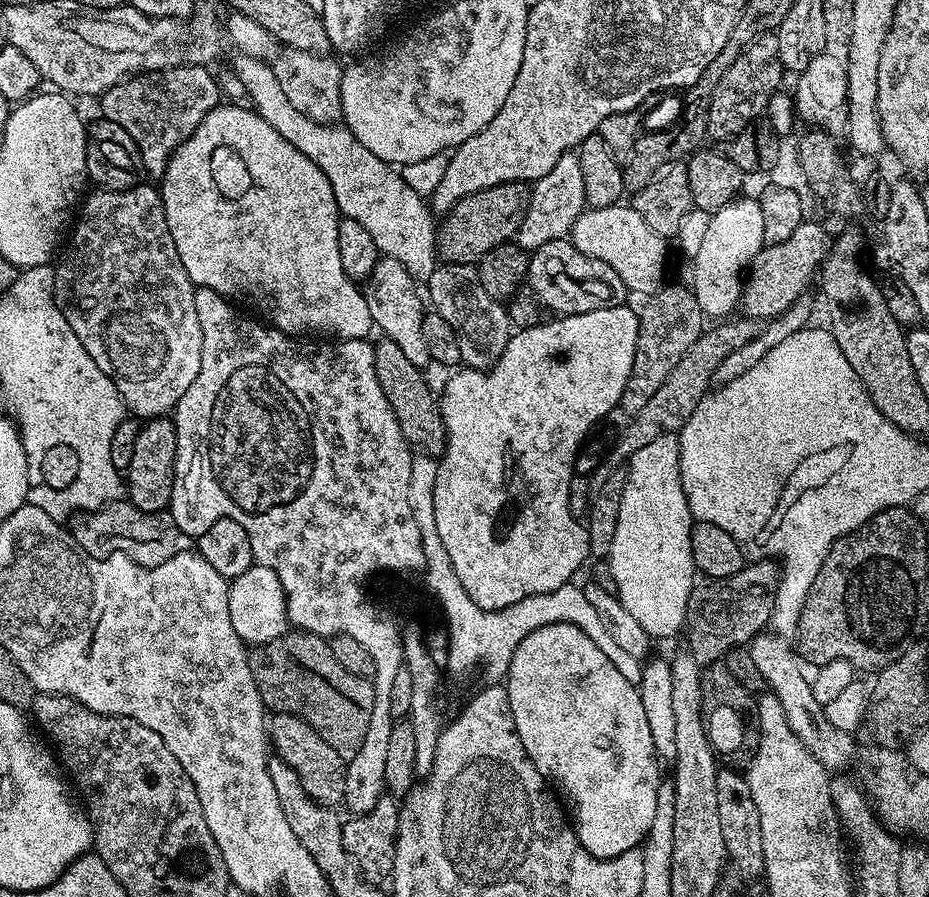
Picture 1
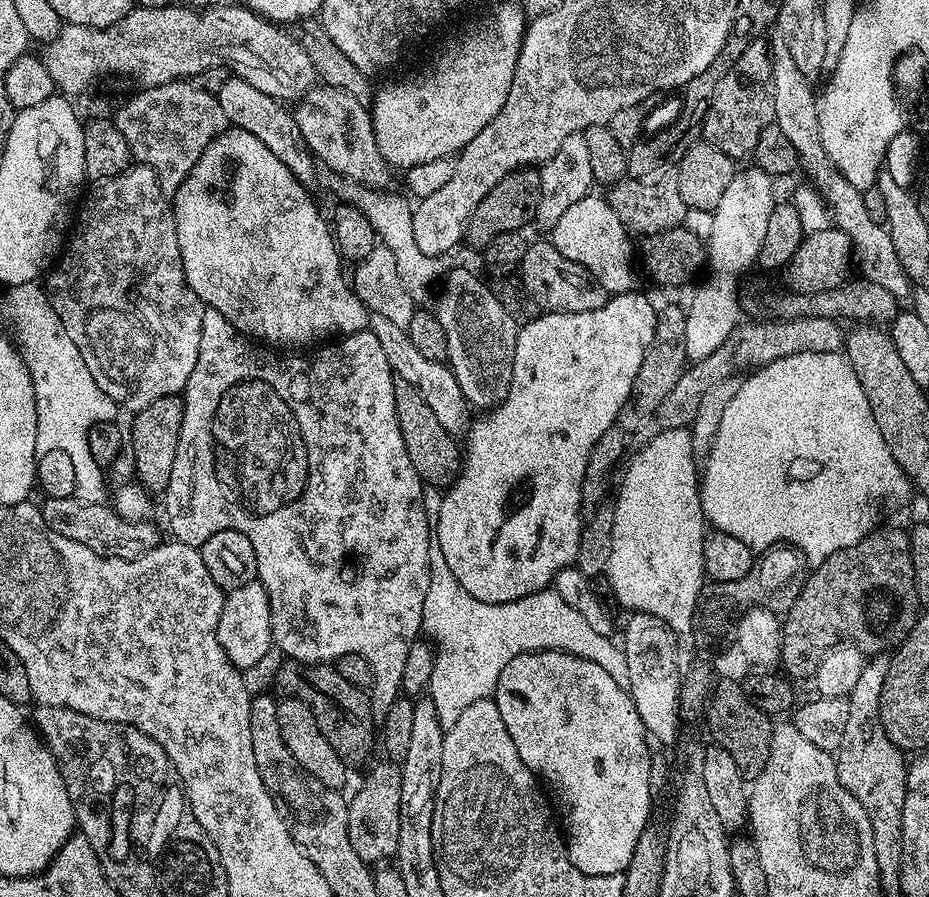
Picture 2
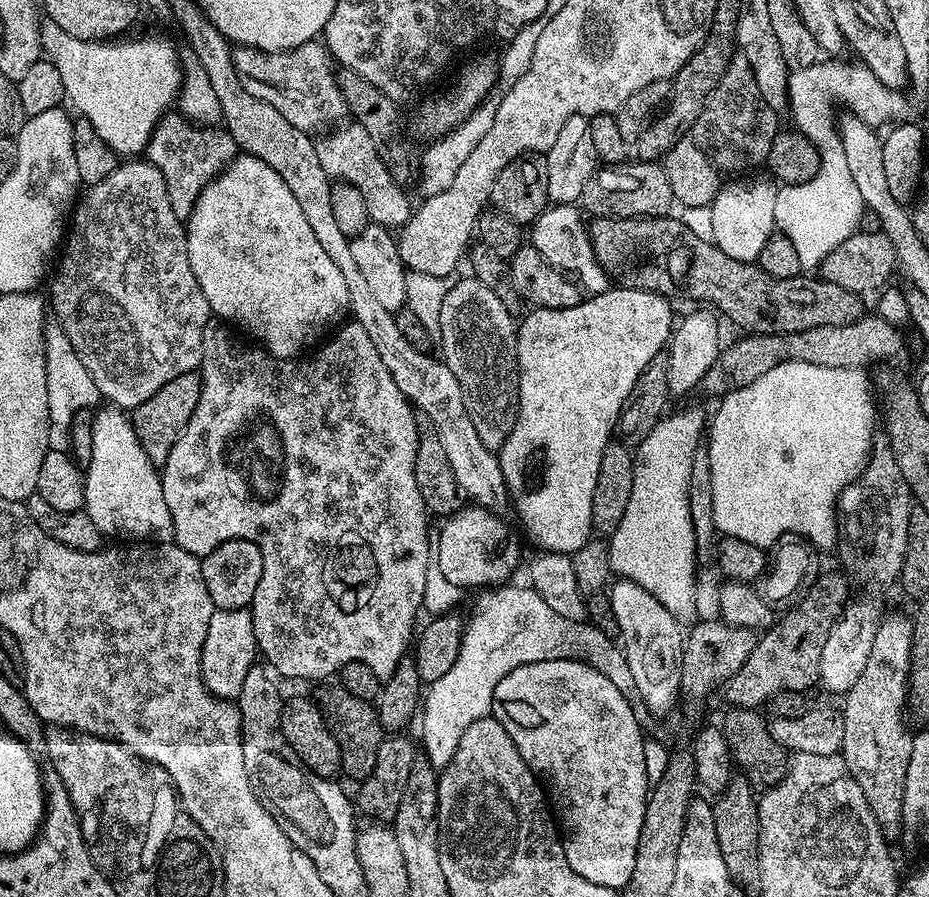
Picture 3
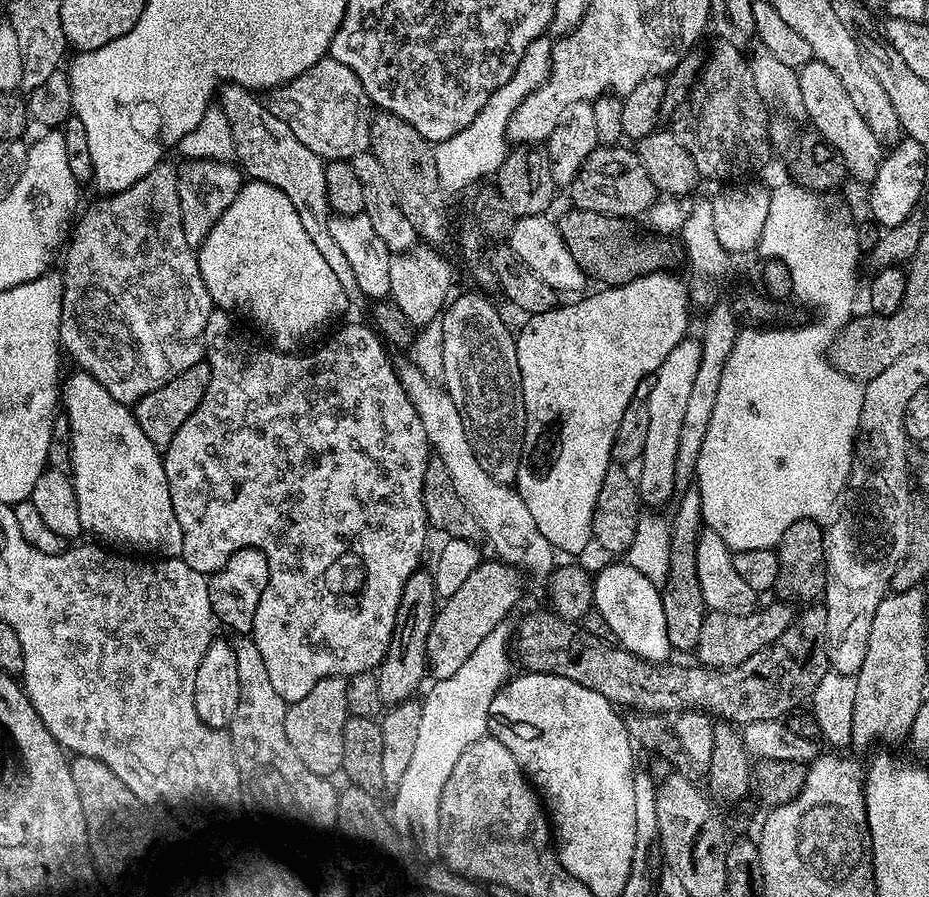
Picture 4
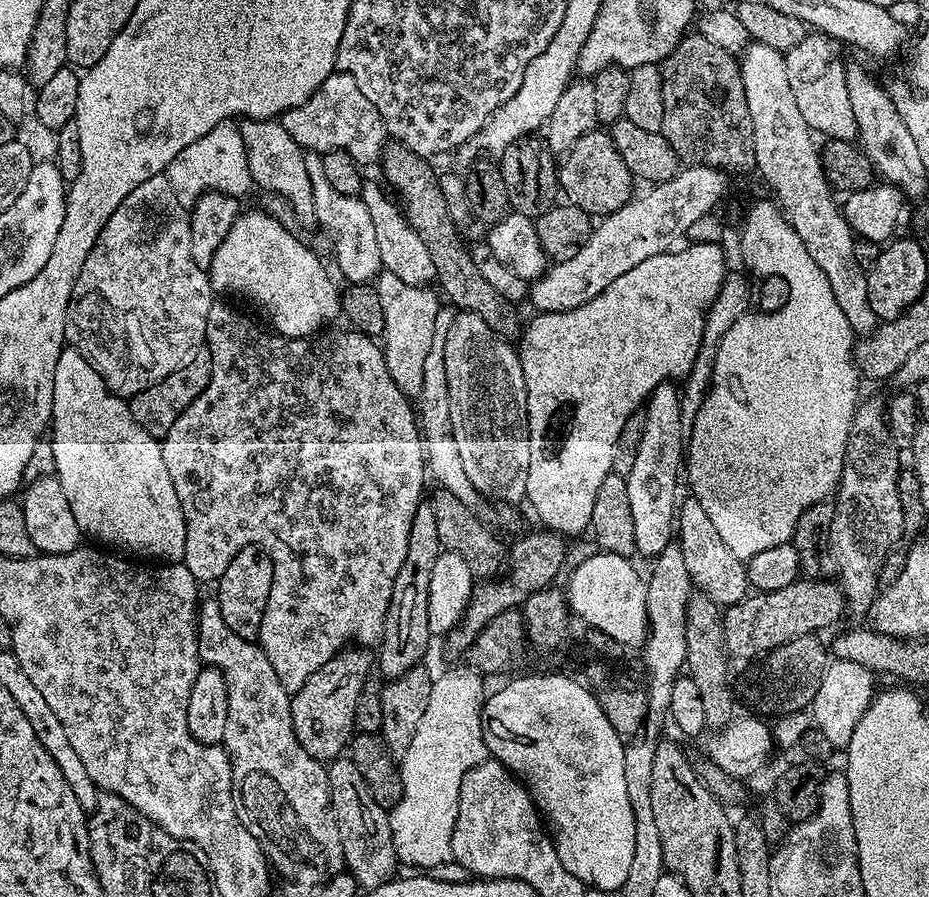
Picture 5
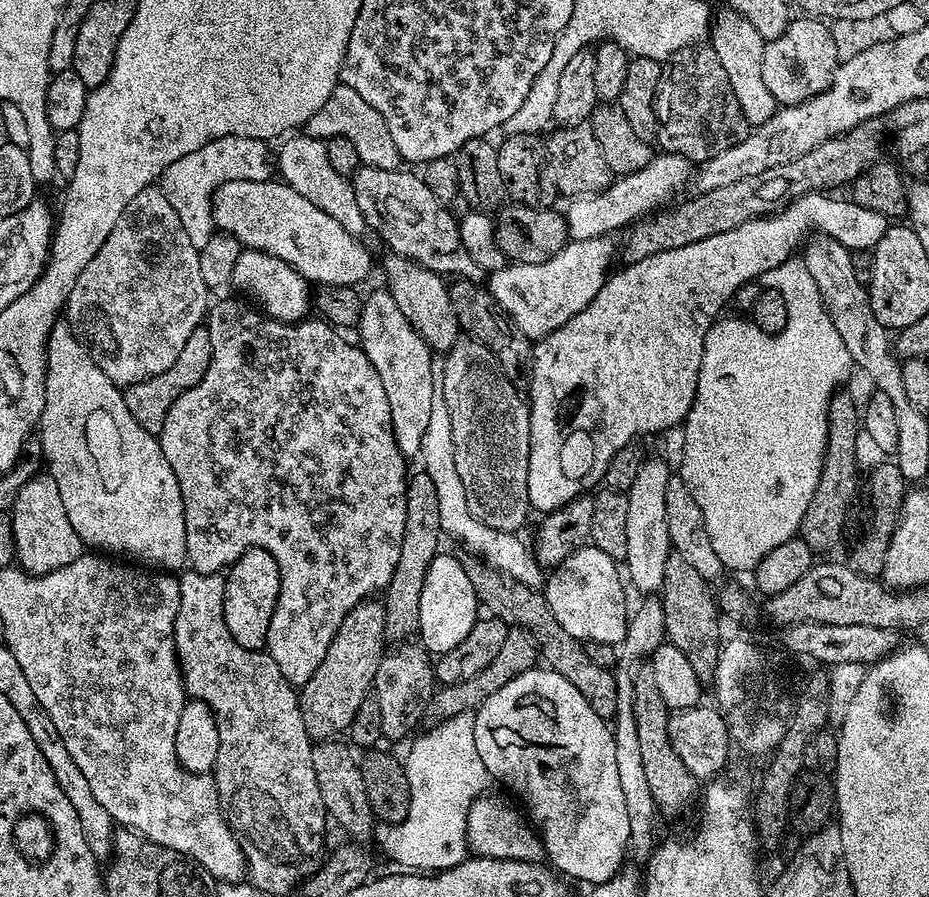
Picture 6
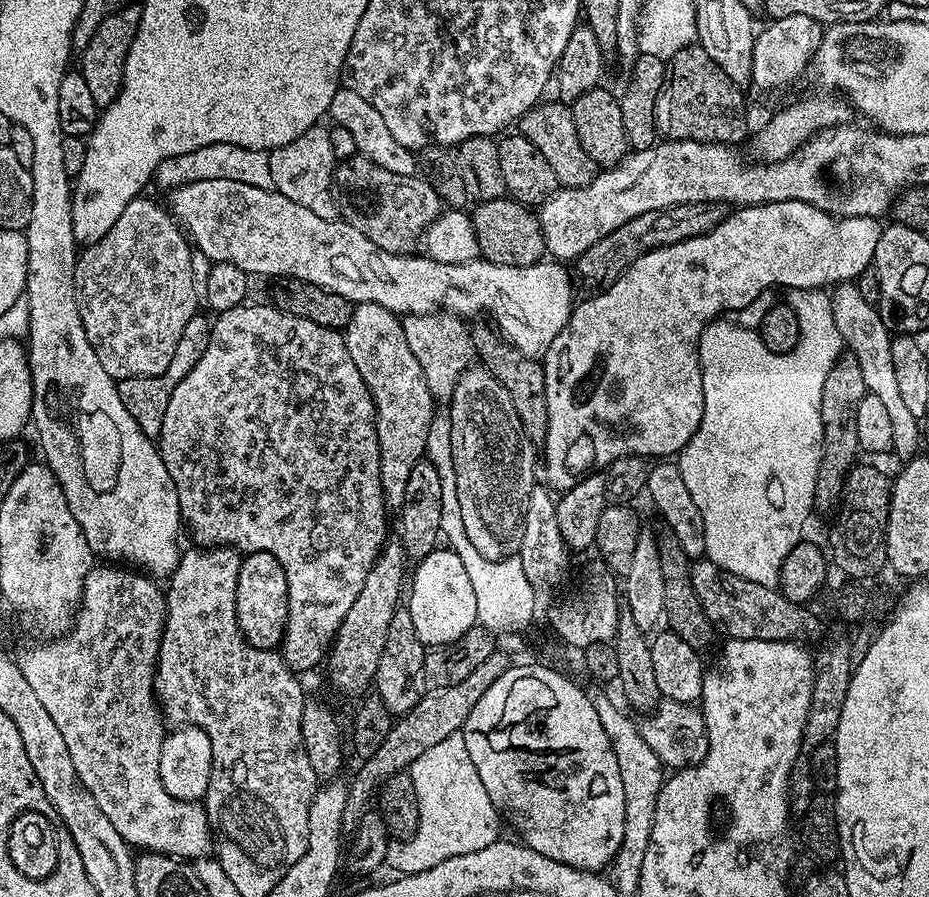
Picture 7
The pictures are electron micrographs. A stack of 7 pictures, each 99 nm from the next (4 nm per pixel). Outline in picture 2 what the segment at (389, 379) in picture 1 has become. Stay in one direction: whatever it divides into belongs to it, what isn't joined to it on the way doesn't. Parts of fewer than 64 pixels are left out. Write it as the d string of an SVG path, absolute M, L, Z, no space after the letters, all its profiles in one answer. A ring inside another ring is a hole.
M399 378L395 382L395 413L406 452L420 480L429 487L447 488L463 465L462 448L456 444L457 439L449 434L417 388Z

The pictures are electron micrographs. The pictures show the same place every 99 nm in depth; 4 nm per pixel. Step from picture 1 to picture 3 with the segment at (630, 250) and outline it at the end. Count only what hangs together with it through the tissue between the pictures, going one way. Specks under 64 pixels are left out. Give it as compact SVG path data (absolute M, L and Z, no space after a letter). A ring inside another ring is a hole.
M552 204L531 225L530 242L542 254L544 261L558 271L572 277L585 293L607 292L608 276L602 270L598 258L594 258L594 246L588 237L588 224L583 211L576 204Z

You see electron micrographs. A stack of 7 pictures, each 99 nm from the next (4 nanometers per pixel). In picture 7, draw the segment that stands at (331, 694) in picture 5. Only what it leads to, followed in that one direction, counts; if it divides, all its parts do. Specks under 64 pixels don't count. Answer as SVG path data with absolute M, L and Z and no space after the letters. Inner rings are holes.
M399 538L385 540L380 557L370 568L370 574L366 574L362 590L358 590L358 598L354 598L350 610L346 610L346 618L342 618L342 626L338 626L336 639L326 657L328 676L338 691L359 697L367 693L375 681L378 658L386 647L386 633L390 631L390 618L394 618L397 608L401 607L409 572L410 561L402 542Z

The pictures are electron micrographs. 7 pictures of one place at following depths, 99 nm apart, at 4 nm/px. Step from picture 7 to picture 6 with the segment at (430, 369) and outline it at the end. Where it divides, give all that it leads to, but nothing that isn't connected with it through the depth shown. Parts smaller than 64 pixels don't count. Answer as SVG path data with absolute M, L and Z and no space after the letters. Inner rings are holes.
M388 254L385 257L384 276L388 279L386 288L391 292L394 302L433 353L447 354L456 345L456 341L461 339L462 329L454 314L454 302L448 293L449 285L445 277L405 256Z

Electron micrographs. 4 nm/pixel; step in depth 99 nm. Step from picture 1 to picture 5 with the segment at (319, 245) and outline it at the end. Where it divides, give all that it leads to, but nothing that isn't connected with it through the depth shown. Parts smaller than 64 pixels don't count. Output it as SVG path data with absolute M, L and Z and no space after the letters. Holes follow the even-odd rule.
M241 211L206 271L213 293L225 292L228 296L249 300L272 323L271 331L277 336L289 336L295 340L312 338L323 329L320 328L323 324L341 315L340 292L328 277L327 270L320 265L319 258L298 237L292 236L291 230L278 217L268 212Z

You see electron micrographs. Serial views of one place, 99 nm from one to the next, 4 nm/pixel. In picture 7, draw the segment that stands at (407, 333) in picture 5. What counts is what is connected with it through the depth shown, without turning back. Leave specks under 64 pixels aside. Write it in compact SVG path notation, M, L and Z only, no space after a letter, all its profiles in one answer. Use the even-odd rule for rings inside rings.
M356 304L352 309L350 322L347 328L343 329L342 335L346 342L346 350L350 350L350 358L354 358L354 366L358 366L358 374L362 374L362 382L366 382L376 407L376 433L384 503L389 509L398 510L406 498L406 481L410 479L410 470L414 470L419 460L425 459L424 447L428 437L428 427L434 415L430 386L426 386L426 378L422 374L422 366L418 366L418 358L414 358L410 346L406 346L404 325L397 313L377 304Z

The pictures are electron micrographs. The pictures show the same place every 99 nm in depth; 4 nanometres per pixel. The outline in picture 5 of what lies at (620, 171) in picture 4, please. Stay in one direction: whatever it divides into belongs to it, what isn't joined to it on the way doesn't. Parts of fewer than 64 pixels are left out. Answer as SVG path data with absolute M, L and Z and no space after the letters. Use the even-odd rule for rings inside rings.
M593 130L578 138L571 150L563 153L558 164L559 191L568 195L565 196L567 203L578 206L592 218L603 218L614 210L622 210L622 206L634 199L634 177L626 162L622 162L622 154L618 154L611 135L600 131L604 130Z

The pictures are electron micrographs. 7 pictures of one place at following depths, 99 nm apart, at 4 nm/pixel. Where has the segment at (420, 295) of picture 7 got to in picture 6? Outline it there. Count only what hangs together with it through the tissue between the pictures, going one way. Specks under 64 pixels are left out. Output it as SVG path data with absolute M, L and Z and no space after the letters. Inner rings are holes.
M269 178L262 182L246 182L235 180L218 186L218 190L212 195L212 219L211 223L216 224L221 233L233 236L248 250L257 252L269 252L282 262L286 262L294 270L304 275L305 280L315 282L317 285L326 284L351 284L359 285L359 280L368 276L372 268L372 256L364 249L364 240L354 237L348 233L342 225L326 210L318 210L310 198L302 198L298 190L294 190L286 183L276 178ZM608 234L585 240L569 239L567 246L558 250L558 254L554 254L546 262L541 264L512 262L505 267L495 269L487 277L486 287L492 293L492 297L504 307L508 317L518 326L518 330L522 330L522 334L526 334L529 340L538 341L544 336L549 336L554 330L558 330L558 326L570 322L570 318L574 318L574 314L581 312L596 297L598 290L602 290L606 273L613 267L612 256L614 260L618 252L617 245L612 245L611 239L613 237Z

